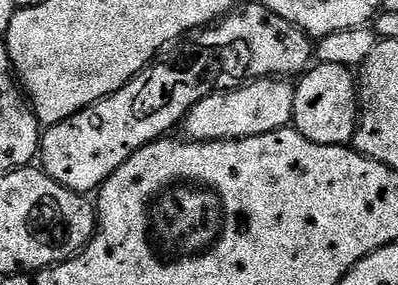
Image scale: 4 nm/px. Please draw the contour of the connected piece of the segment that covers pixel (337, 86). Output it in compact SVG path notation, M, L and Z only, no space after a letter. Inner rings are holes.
M316 63L298 77L293 98L293 126L309 142L318 144L350 145L355 138L355 125L359 122L359 94L357 76L345 66Z

